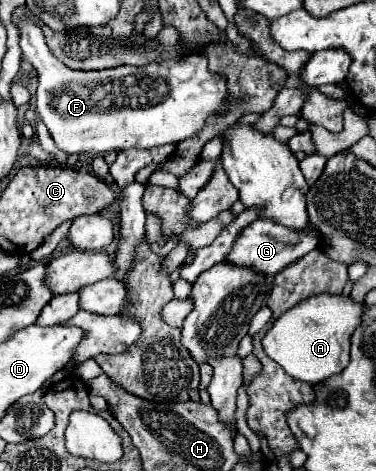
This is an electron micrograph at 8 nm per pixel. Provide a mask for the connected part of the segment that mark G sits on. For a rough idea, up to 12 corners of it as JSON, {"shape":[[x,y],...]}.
{"shape":[[244,227],[230,265],[272,277],[318,247],[316,231]]}

